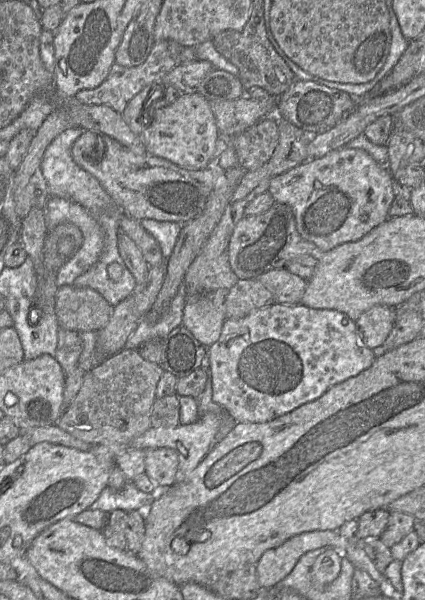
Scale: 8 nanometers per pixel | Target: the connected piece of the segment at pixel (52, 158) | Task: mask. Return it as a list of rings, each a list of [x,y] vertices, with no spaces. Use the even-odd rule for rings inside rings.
[[[70,128],[60,133],[45,150],[41,171],[51,197],[62,197],[82,205],[90,214],[98,214],[111,208],[118,208],[100,182],[79,167],[73,160],[71,150],[74,142],[83,134],[81,128]]]

